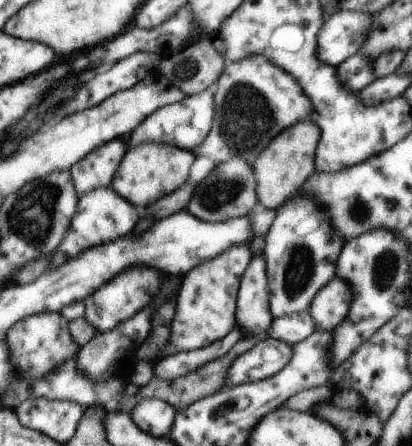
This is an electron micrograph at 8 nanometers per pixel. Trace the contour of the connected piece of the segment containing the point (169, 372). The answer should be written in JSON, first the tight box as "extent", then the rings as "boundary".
{"extent":[153,324,243,381],"boundary":[[[236,324],[221,341],[215,341],[202,349],[163,357],[155,362],[153,377],[170,381],[185,376],[185,374],[197,370],[202,364],[223,356],[243,336],[242,329]]]}

